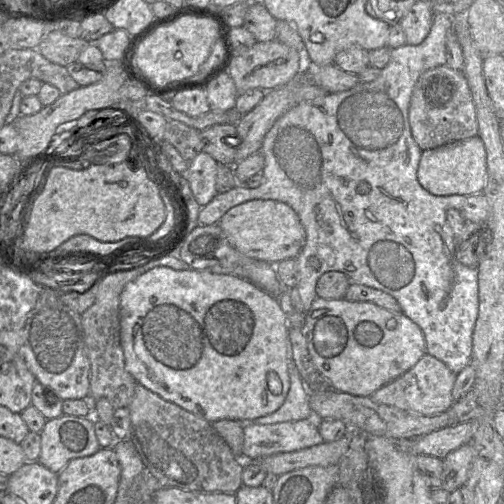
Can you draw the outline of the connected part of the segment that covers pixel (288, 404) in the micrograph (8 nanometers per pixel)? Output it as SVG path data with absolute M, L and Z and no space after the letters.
M291 364L288 371L290 389L281 407L269 415L253 420L251 423L269 425L281 422L313 419L314 415L309 406L310 392L304 387L295 364Z

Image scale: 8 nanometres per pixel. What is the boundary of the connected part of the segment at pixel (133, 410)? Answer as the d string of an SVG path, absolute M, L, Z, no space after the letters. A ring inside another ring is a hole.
M139 383L135 386L135 394L128 409L131 421L129 441L134 445L145 470L159 481L161 487L191 492L236 493L242 486L244 461L232 453L227 443L214 430L212 423L162 399Z

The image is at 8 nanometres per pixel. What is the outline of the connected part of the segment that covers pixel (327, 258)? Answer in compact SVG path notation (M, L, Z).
M435 12L433 24L429 34L419 45L405 44L390 51L387 65L381 69L380 75L371 82L359 82L349 90L328 93L311 101L301 102L282 115L266 134L260 152L265 158L262 170L262 183L257 188L248 188L245 185L236 185L231 190L217 195L205 206L198 215L198 225L207 226L218 224L222 216L232 207L246 201L263 199L276 200L288 204L299 216L306 233L306 242L296 257L298 265L297 290L303 304L303 313L306 314L312 302L317 298L316 284L326 272L342 272L349 279L350 284L360 284L381 290L391 295L399 303L402 313L416 323L423 332L427 354L442 361L454 374L458 375L472 358L472 336L479 314L478 267L468 267L461 264L455 256L455 236L446 219L447 210L454 208L461 211L467 196L449 195L436 196L425 190L417 179L417 170L422 150L412 137L408 112L413 88L418 78L427 70L446 64L446 38L449 31L453 31L453 19L445 13Z

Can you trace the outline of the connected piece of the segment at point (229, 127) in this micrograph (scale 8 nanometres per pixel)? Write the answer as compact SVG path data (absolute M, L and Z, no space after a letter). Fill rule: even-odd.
M216 124L200 131L202 151L220 164L234 166L237 148L225 142L229 136L238 136L235 124Z

